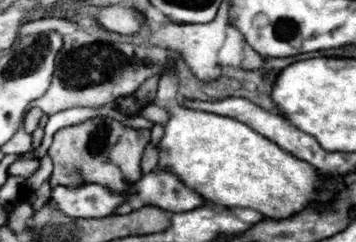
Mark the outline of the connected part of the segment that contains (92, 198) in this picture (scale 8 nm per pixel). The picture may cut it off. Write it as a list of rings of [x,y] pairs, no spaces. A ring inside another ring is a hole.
[[[98,184],[78,188],[58,186],[52,190],[46,206],[52,206],[72,218],[104,218],[110,216],[124,200],[124,194],[112,194]]]

